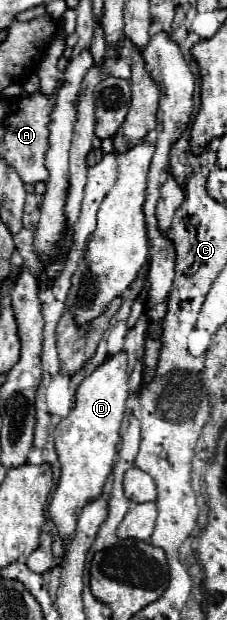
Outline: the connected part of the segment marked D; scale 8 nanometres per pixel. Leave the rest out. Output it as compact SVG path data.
M126 353L108 357L92 375L88 375L78 391L72 413L54 429L54 447L60 461L60 479L50 499L48 513L58 527L62 539L72 539L82 507L102 495L102 489L112 473L120 427L126 415L128 371Z

